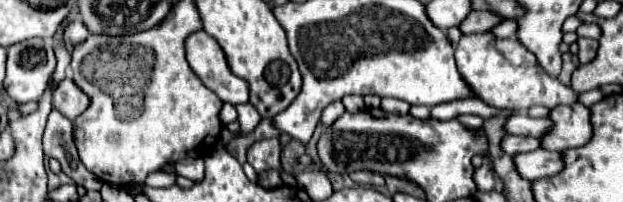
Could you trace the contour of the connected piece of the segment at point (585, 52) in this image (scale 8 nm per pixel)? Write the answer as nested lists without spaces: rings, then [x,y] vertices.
[[[579,38],[577,44],[579,44],[579,54],[577,54],[577,56],[579,56],[579,62],[581,62],[581,64],[589,64],[589,62],[597,56],[599,42],[587,40],[587,38]]]

